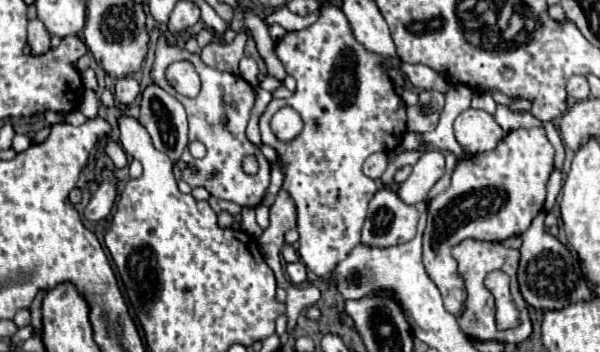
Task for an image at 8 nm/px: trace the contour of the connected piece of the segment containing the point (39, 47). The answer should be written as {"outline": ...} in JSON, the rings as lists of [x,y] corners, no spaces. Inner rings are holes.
{"outline":[[[40,19],[28,21],[28,45],[32,47],[32,53],[46,53],[50,49],[50,35],[46,33]]]}

